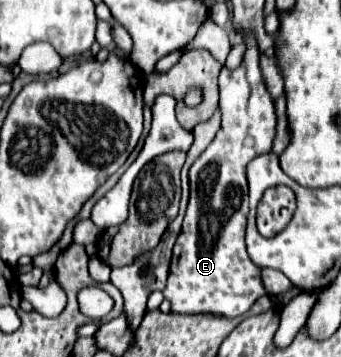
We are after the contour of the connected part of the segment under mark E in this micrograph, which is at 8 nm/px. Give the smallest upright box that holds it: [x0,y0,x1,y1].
[163,35,275,317]

